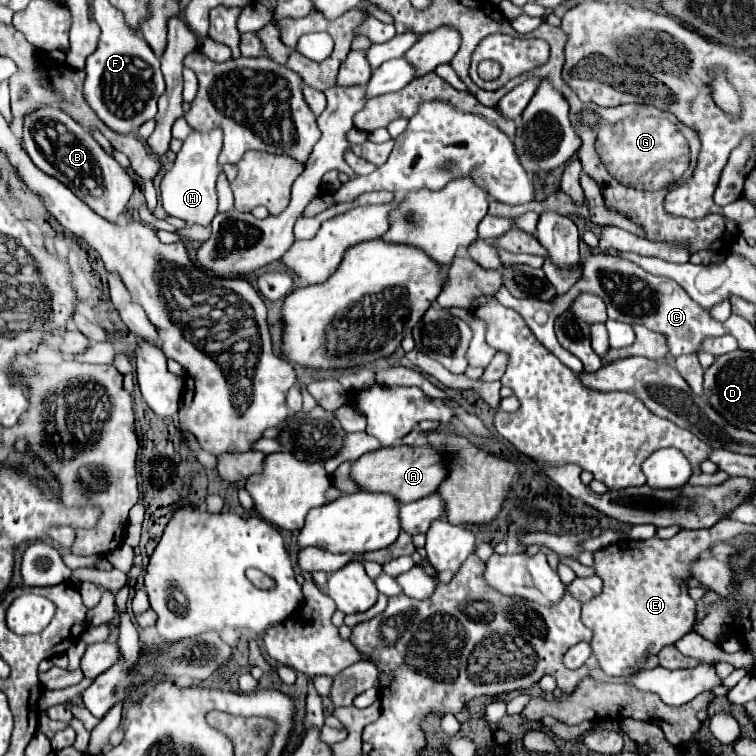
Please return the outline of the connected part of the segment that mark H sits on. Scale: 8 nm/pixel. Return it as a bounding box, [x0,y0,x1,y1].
[161,128,223,226]

